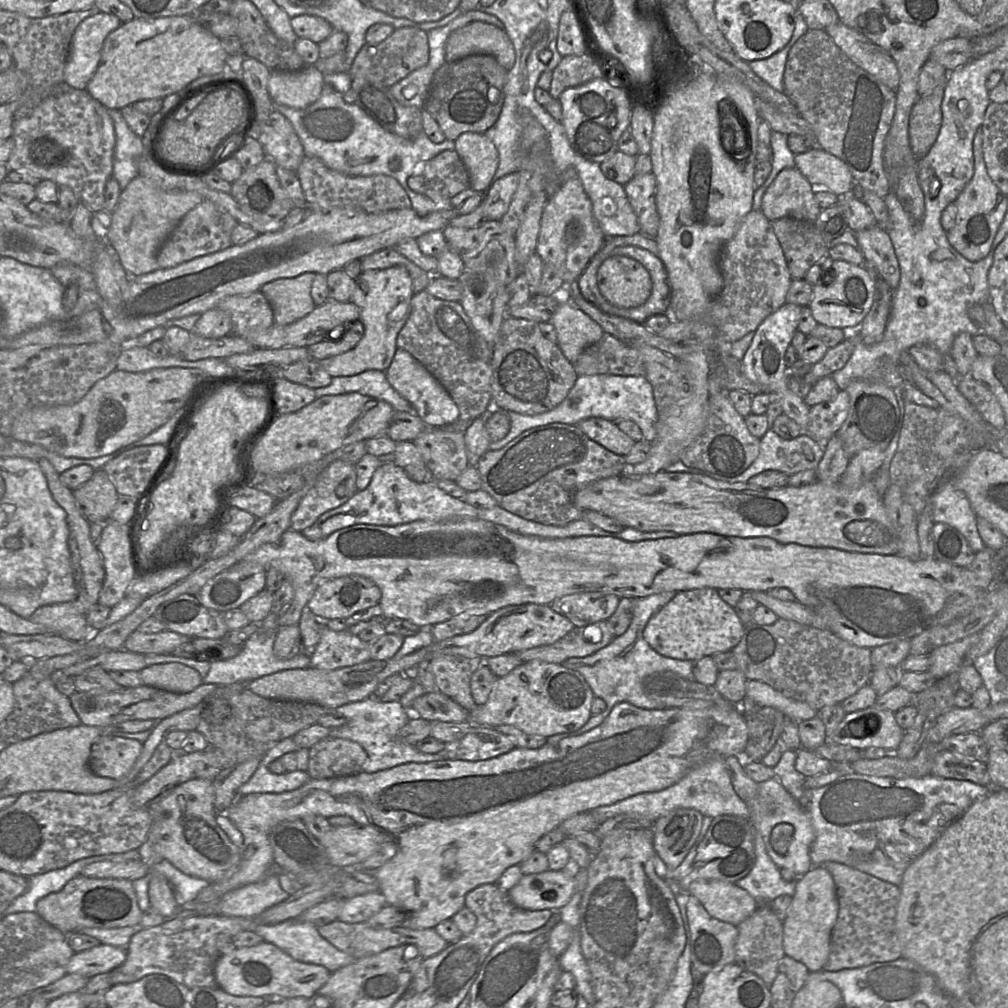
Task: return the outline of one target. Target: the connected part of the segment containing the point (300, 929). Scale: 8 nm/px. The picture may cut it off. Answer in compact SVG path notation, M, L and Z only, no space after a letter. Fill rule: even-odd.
M299 918L273 925L259 925L255 928L254 932L261 936L264 942L269 942L277 946L295 960L309 964L322 965L331 973L354 964L358 960L332 945L318 932L314 924L300 920Z

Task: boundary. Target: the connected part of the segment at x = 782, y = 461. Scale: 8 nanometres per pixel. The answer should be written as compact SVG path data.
M770 428L767 430L765 435L760 439L760 450L757 458L753 463L740 475L734 477L725 477L718 474L713 474L710 472L702 471L695 468L687 467L681 461L676 461L669 465L665 471L667 472L681 472L681 473L690 473L705 476L716 481L728 482L728 483L747 483L749 478L763 472L765 470L775 470L786 475L792 475L800 471L813 469L816 470L819 461L821 460L824 454L824 447L822 443L817 443L807 434L802 434L794 439L785 440L779 437L774 431Z

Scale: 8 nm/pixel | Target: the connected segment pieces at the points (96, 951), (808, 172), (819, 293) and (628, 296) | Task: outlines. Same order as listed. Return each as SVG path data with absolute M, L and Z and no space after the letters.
M101 943L90 949L75 952L66 966L66 973L80 974L90 978L120 967L126 957L125 947Z
M818 146L795 155L794 167L814 187L828 189L836 195L852 194L854 179L847 165Z
M832 260L831 272L821 283L813 287L808 307L818 324L841 328L845 332L855 330L872 308L875 293L874 270L843 260Z
M622 255L604 260L597 271L597 285L608 302L623 308L642 305L652 291L648 270L637 260Z

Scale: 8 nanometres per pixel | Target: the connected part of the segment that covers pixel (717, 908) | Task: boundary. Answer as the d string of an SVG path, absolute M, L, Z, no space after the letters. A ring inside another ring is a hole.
M694 880L687 893L696 897L713 918L735 926L760 907L758 900L748 891L721 880Z

